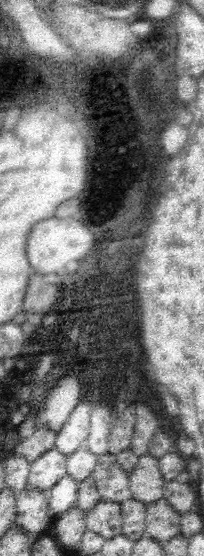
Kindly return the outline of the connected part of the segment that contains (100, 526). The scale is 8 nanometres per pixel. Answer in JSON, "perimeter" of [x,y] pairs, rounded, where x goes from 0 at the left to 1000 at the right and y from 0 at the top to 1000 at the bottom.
{"perimeter":[[[500,901],[417,926],[422,948],[510,969],[539,969],[598,957],[598,926],[593,906]]]}

